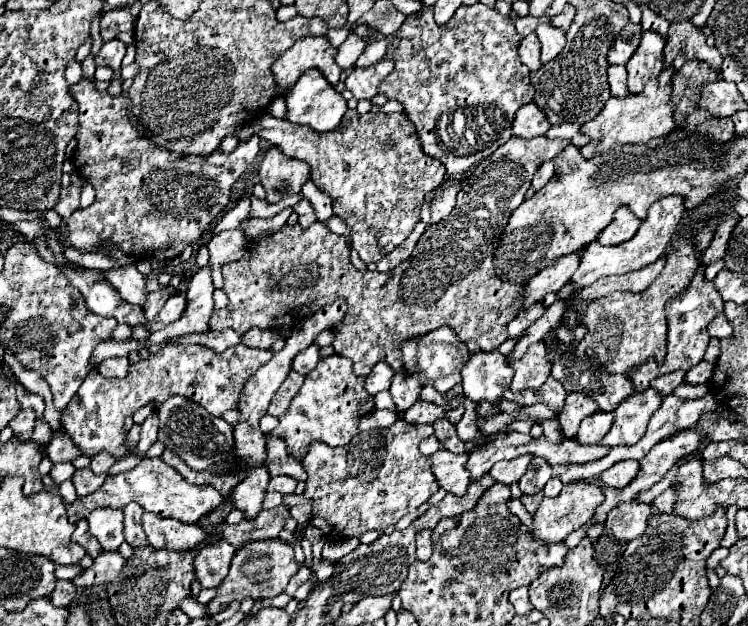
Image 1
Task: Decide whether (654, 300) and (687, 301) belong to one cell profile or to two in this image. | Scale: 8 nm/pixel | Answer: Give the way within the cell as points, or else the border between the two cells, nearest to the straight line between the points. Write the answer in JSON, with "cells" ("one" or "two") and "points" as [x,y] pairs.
{"cells":"two","points":[[665,355],[665,351],[667,351],[665,305],[667,301],[670,301],[687,288],[690,280],[692,280],[692,276],[696,273],[701,263]]}

